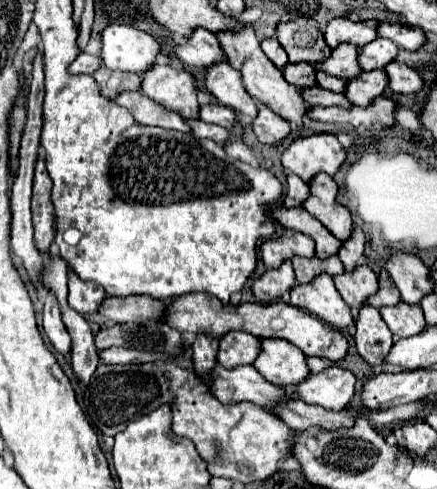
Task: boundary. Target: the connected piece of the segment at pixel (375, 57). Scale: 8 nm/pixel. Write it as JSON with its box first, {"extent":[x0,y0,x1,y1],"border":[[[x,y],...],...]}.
{"extent":[358,38,398,70],"border":[[[376,38],[368,46],[364,46],[358,54],[358,62],[362,70],[374,70],[382,68],[388,62],[392,62],[398,54],[398,46],[388,38]]]}

